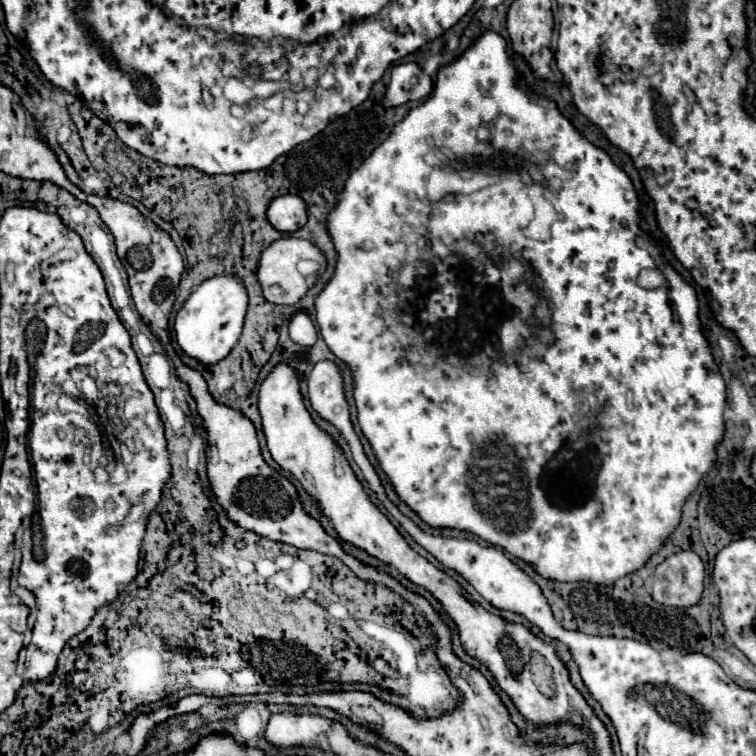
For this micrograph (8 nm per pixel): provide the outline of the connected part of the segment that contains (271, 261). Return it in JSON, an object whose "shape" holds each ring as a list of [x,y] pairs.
{"shape":[[[287,237],[287,239],[279,239],[275,243],[271,243],[259,257],[259,269],[255,271],[257,275],[257,281],[261,285],[261,293],[263,297],[269,301],[269,303],[275,303],[275,305],[293,305],[297,303],[305,291],[317,281],[317,275],[309,275],[309,277],[303,277],[299,271],[297,271],[297,261],[299,259],[313,259],[317,261],[321,267],[325,267],[325,257],[323,253],[307,239],[295,239],[295,237]]]}

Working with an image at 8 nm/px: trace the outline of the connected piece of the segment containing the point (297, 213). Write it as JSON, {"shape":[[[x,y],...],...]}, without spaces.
{"shape":[[[283,195],[271,201],[267,207],[267,221],[283,233],[293,233],[307,221],[305,201],[295,195]]]}

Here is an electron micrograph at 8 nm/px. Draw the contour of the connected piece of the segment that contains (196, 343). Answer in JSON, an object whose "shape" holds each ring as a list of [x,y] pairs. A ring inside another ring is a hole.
{"shape":[[[213,277],[203,281],[183,303],[175,317],[175,335],[179,347],[201,365],[223,361],[241,337],[243,317],[247,311],[247,291],[237,277]]]}

